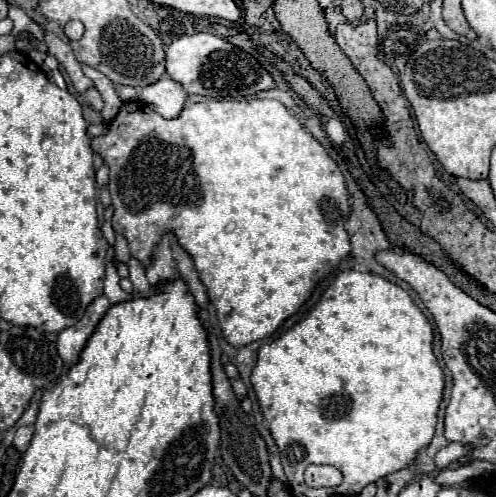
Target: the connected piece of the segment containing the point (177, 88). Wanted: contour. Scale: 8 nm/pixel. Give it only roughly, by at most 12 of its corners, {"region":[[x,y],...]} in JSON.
{"region":[[169,78],[141,90],[163,118],[179,116],[187,92]]}

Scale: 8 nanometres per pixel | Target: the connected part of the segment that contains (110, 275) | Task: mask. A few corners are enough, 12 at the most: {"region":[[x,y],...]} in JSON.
{"region":[[113,248],[107,252],[105,296],[111,304],[131,300],[133,296],[121,290],[119,274],[113,260]]}

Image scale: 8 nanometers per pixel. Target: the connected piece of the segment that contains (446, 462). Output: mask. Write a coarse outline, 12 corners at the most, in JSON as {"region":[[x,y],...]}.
{"region":[[451,442],[437,452],[437,468],[447,468],[473,450],[471,444]]}

